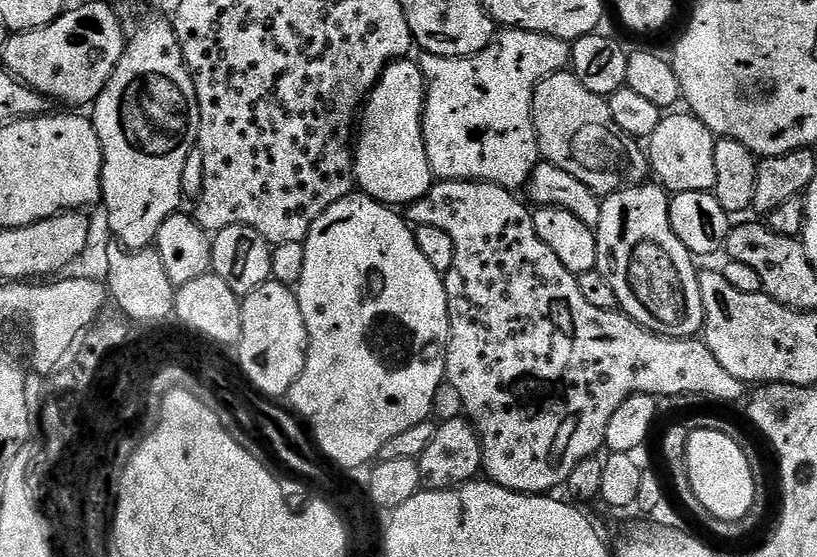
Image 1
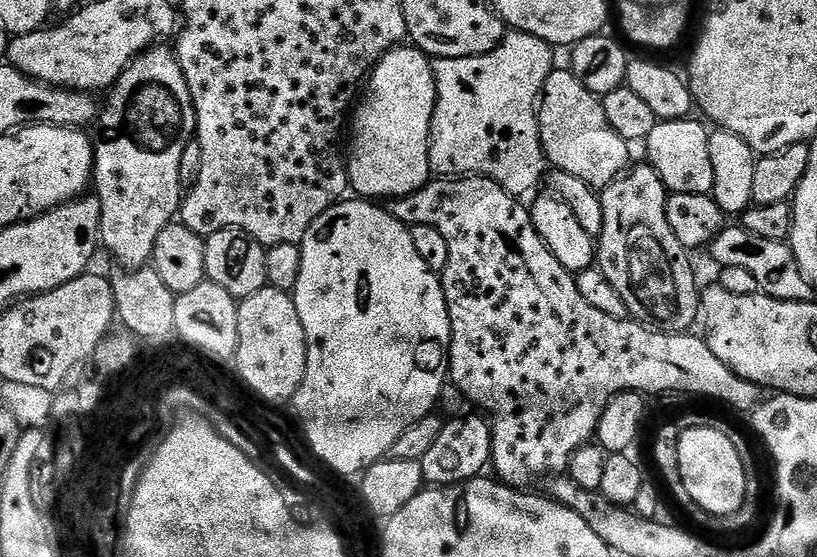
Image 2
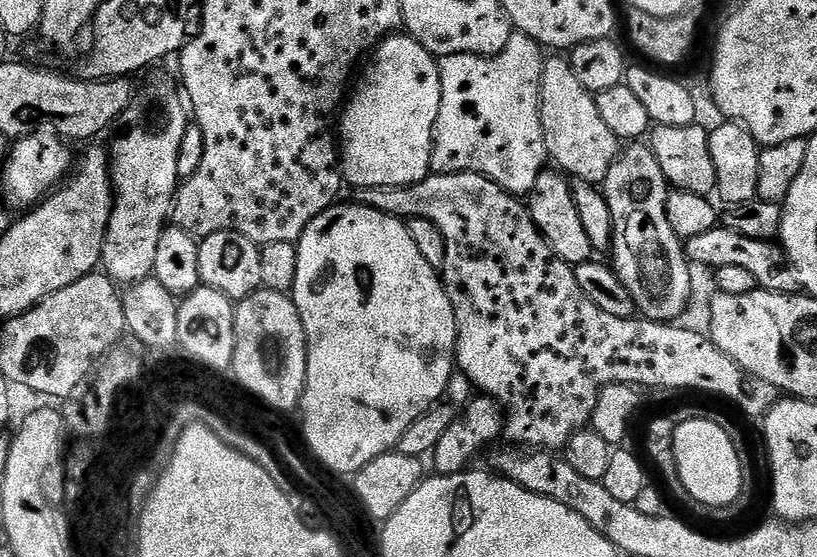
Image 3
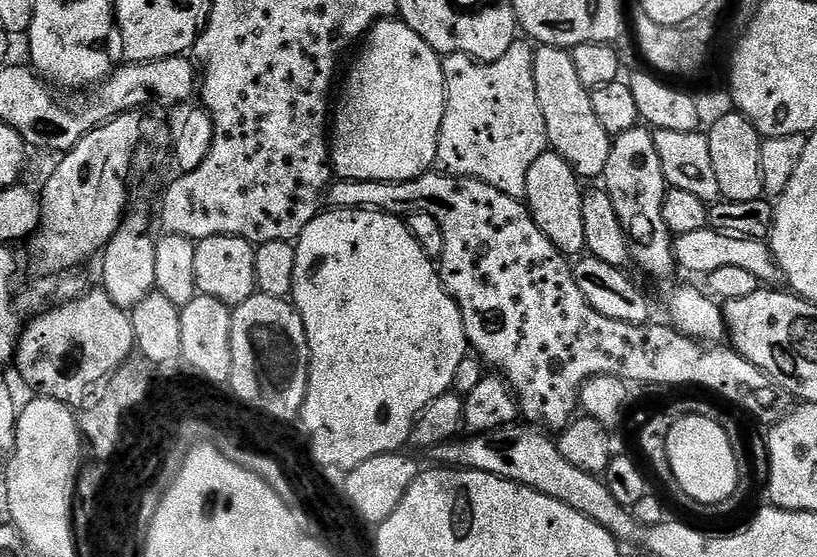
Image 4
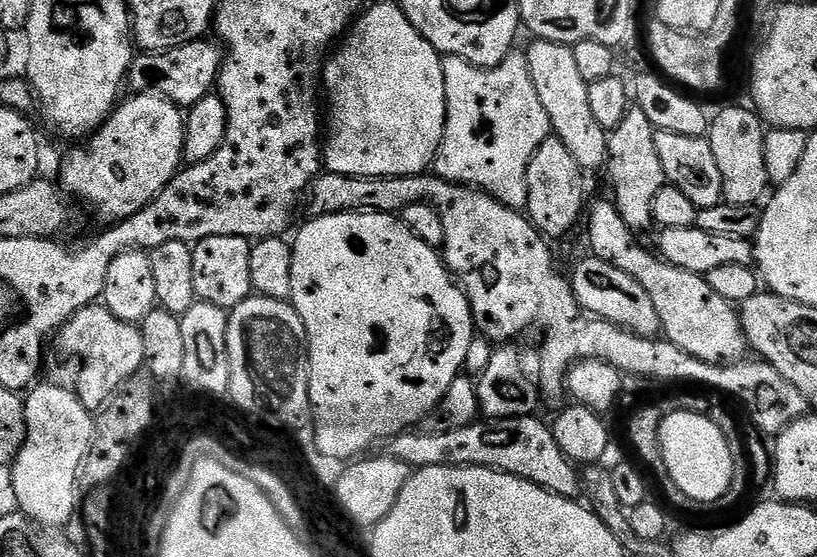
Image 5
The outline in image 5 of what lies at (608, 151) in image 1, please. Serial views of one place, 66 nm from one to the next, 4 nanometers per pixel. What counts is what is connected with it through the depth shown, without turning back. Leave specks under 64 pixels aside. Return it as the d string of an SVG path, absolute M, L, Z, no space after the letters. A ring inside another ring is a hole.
M549 40L531 41L532 45L526 48L530 78L534 78L534 90L538 90L538 98L542 106L546 106L546 114L552 123L552 135L557 136L570 150L574 162L585 170L605 167L608 158L609 133L594 118L590 110L589 84L582 78L571 47Z

